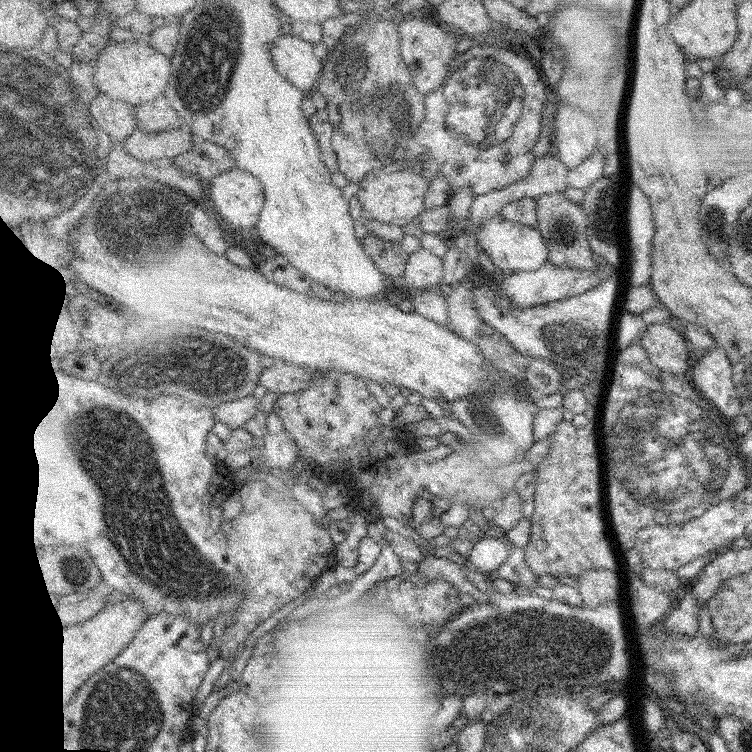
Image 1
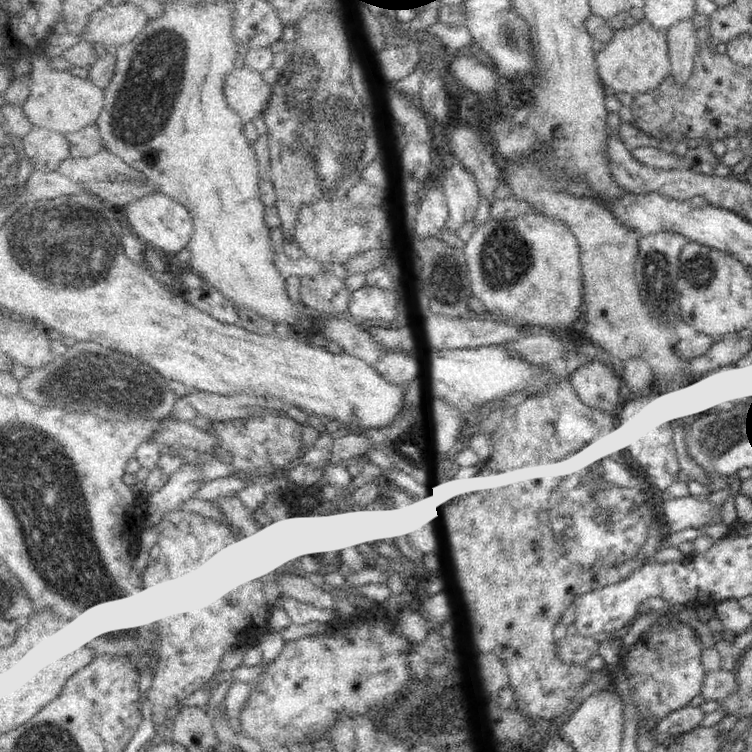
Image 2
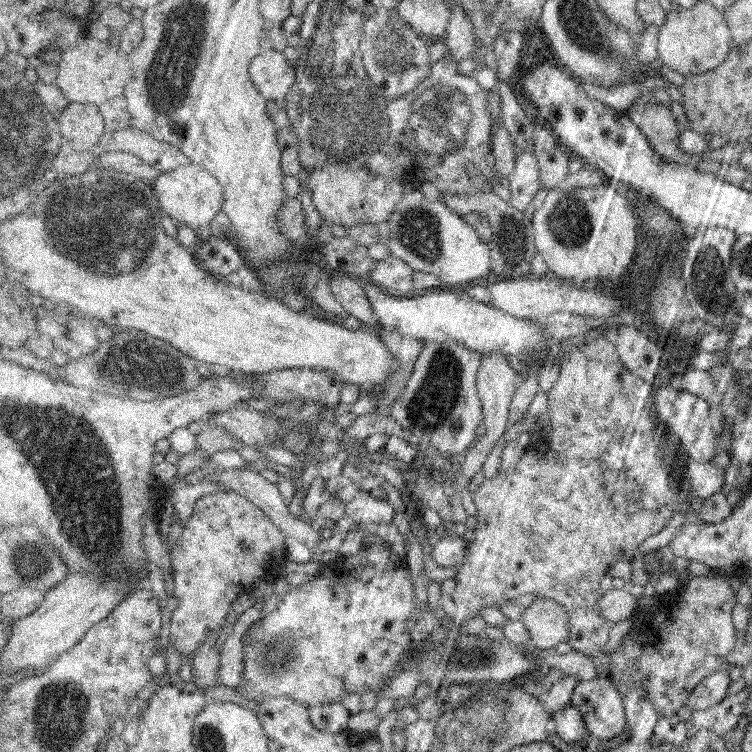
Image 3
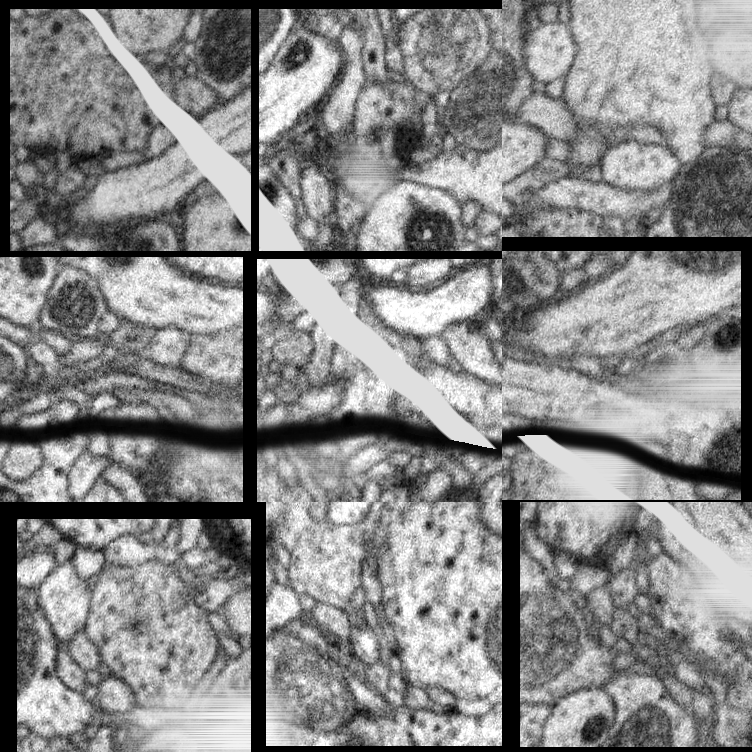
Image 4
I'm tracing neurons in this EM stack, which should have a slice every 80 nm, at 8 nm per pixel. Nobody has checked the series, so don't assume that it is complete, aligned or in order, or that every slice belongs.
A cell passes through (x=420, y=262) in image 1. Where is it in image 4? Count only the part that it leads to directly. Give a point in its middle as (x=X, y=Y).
(x=423, y=273)

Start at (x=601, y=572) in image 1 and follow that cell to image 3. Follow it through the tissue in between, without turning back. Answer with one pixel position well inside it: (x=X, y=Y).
(x=548, y=621)

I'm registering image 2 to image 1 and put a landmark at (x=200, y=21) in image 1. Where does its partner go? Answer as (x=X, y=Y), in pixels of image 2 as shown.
(x=141, y=54)

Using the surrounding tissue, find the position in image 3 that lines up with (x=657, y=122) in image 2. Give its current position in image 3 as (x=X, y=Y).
(x=713, y=108)

